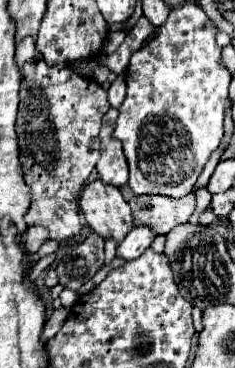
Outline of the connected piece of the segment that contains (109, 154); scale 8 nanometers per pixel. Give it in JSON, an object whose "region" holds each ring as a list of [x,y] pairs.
{"region":[[[110,109],[102,117],[102,129],[100,129],[100,141],[102,141],[100,153],[102,155],[100,155],[100,161],[96,163],[96,173],[108,185],[124,187],[128,185],[128,163],[122,153],[120,141],[112,137],[116,117],[118,117],[118,109]]]}

